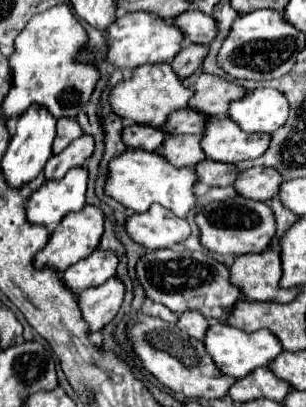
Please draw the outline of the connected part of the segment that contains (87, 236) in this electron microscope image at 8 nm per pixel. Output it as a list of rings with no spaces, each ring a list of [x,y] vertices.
[[[85,204],[79,212],[69,212],[59,222],[59,226],[51,232],[47,246],[35,256],[35,266],[51,266],[51,268],[63,272],[65,268],[75,264],[77,260],[87,258],[99,246],[103,230],[105,230],[105,214],[99,206]]]

